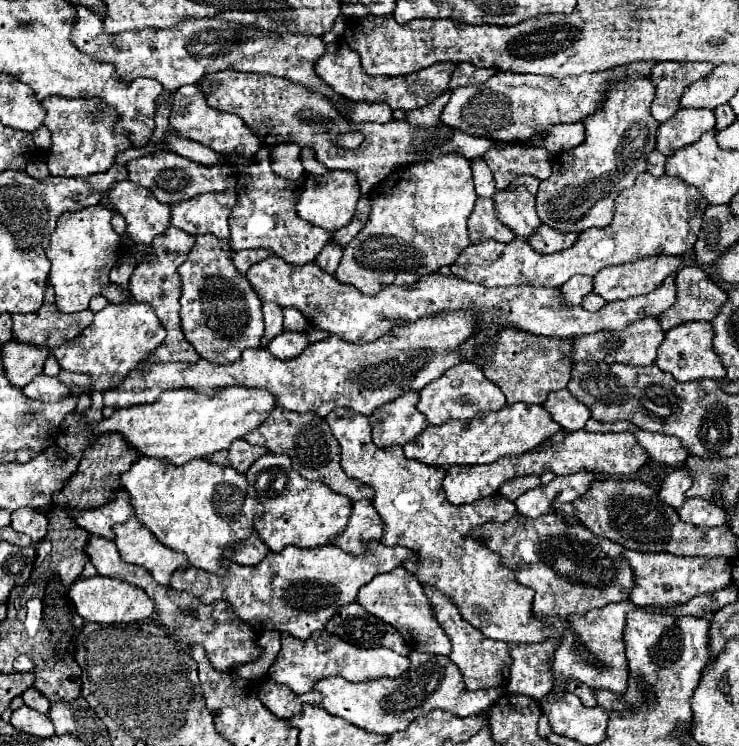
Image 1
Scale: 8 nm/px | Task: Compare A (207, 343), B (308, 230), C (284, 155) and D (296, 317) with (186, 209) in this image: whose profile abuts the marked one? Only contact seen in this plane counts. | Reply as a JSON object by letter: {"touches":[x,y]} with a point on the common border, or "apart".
{"A":{"touches":[212,233]},"B":{"touches":[230,211]},"C":"apart","D":"apart"}

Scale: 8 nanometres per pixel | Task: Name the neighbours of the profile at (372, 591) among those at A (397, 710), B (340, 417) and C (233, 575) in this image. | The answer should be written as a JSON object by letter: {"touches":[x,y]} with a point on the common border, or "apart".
{"A":{"touches":[429,652]},"B":{"touches":[413,575]},"C":{"touches":[376,575]}}

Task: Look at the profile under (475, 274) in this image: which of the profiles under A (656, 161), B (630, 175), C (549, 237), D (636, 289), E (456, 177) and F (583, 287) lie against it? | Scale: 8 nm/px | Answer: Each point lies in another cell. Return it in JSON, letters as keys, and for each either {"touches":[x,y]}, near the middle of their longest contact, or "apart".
{"A":{"touches":[654,175]},"B":{"touches":[614,203]},"C":{"touches":[550,253]},"D":{"touches":[635,261]},"E":{"touches":[459,255]},"F":{"touches":[575,276]}}

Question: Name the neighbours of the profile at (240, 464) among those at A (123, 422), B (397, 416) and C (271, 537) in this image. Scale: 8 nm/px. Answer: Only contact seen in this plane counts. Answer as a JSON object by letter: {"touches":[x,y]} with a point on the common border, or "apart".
{"A":{"touches":[234,440]},"B":"apart","C":{"touches":[254,461]}}

